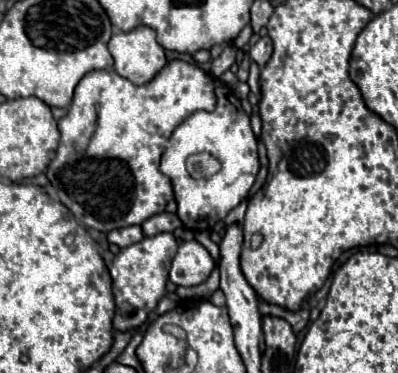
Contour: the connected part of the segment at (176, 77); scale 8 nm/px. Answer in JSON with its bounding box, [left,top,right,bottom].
[46,61,216,233]

